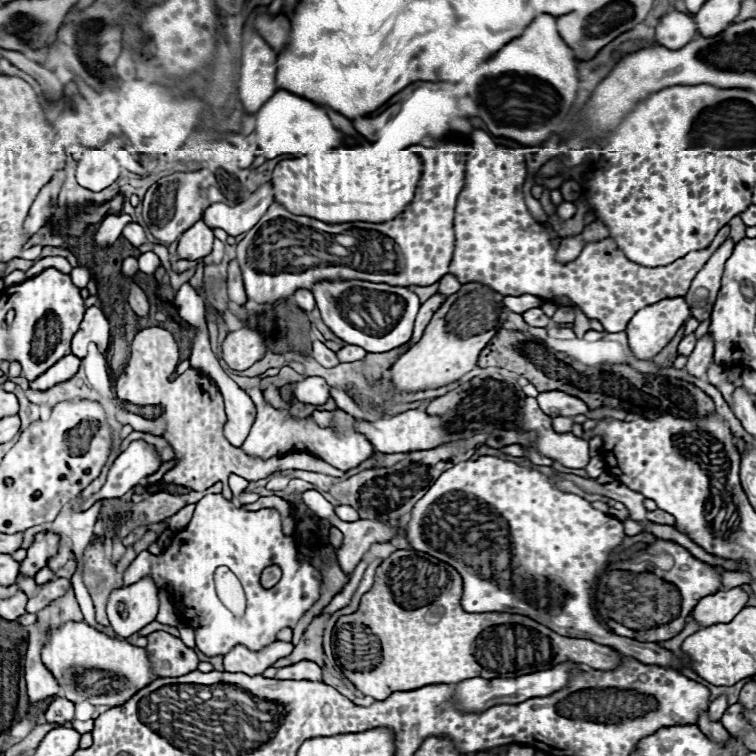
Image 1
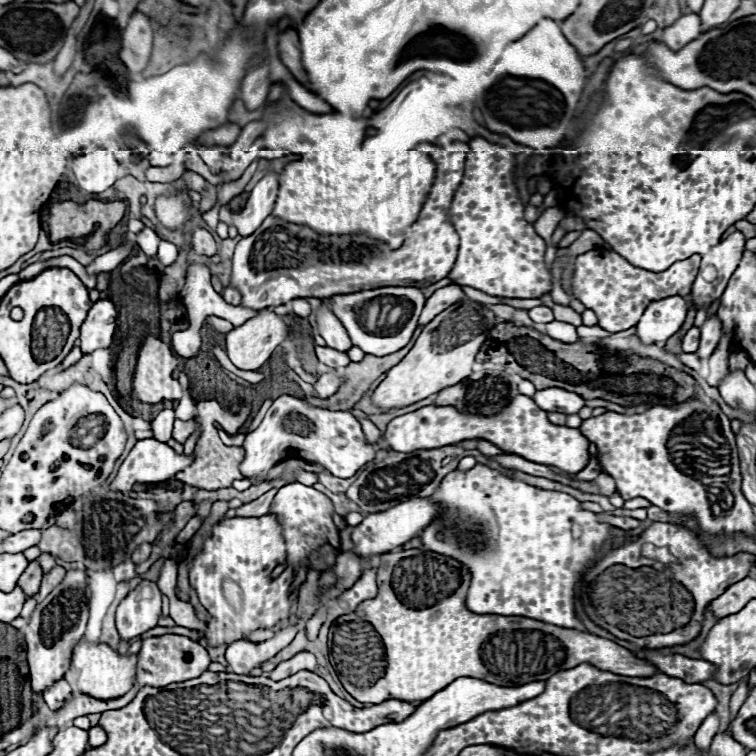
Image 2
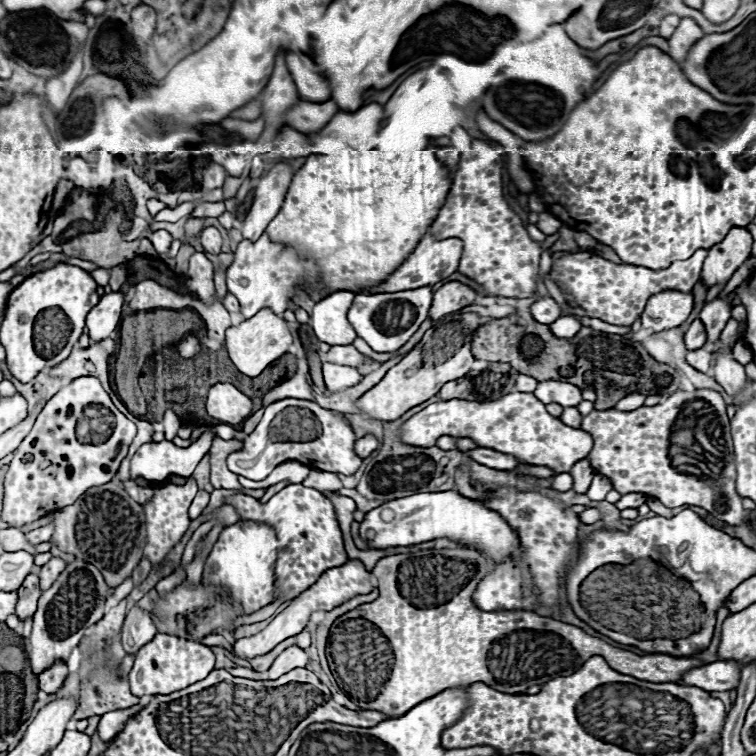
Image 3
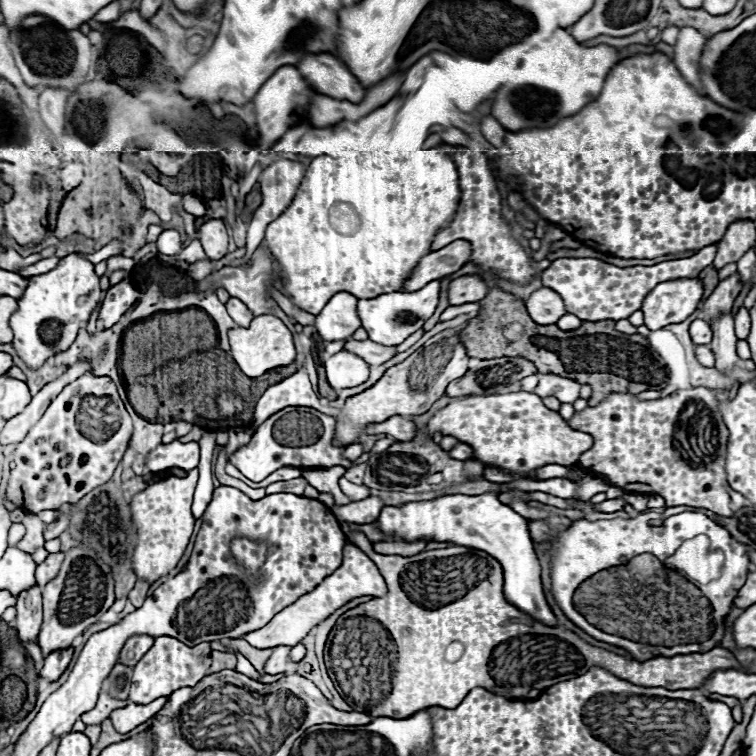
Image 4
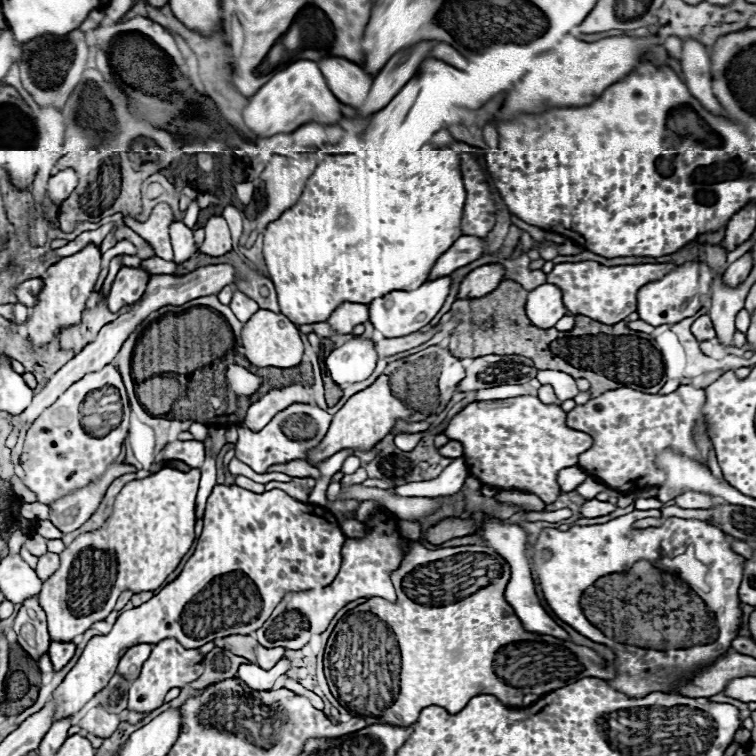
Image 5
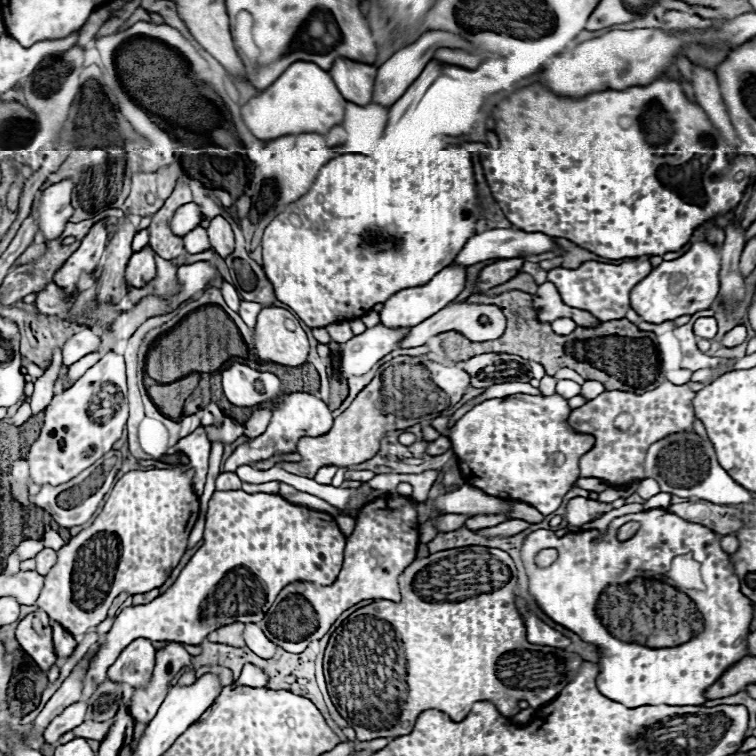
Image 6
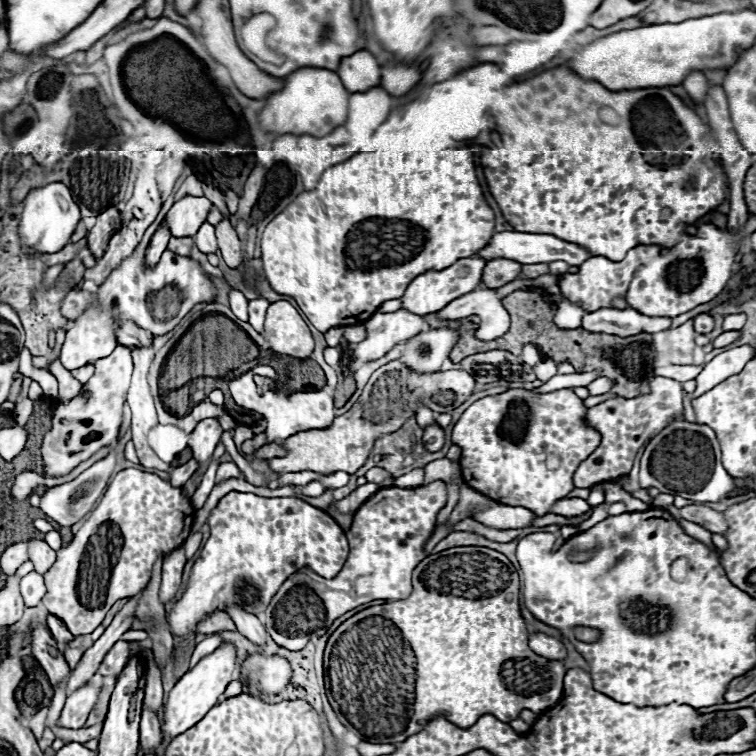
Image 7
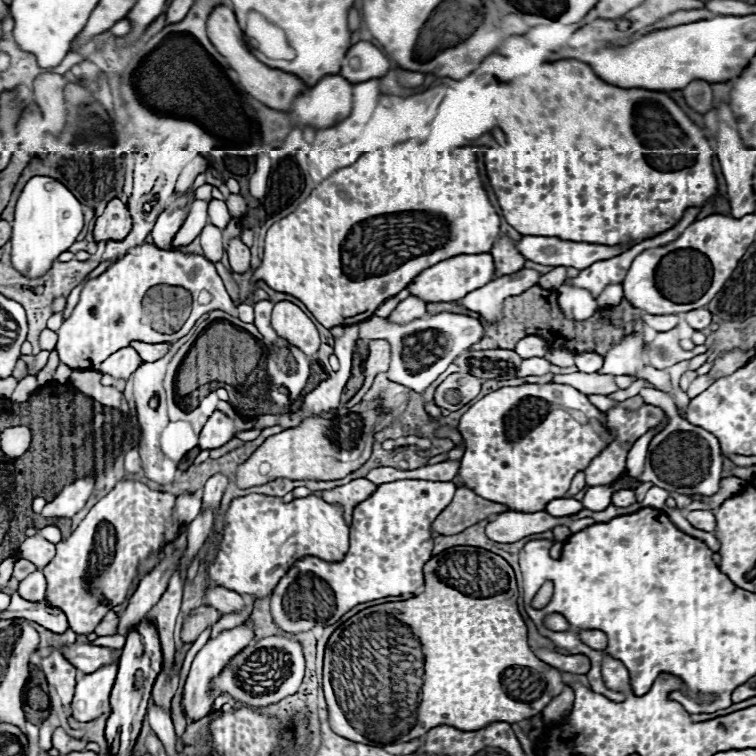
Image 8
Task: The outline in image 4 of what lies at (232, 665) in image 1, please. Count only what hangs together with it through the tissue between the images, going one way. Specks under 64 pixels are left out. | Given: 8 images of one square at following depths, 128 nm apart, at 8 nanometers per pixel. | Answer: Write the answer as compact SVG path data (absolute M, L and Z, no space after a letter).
M346 544L344 546L344 562L342 562L342 566L332 576L328 576L312 592L300 596L294 604L290 604L284 610L280 610L264 628L250 632L244 638L254 648L260 648L260 650L276 648L276 646L296 646L296 644L300 644L306 638L306 634L314 626L318 626L322 620L326 620L334 610L338 610L346 602L350 602L354 598L360 598L360 596L376 596L376 598L382 598L382 596L386 596L386 592L388 592L386 582L380 576L376 564L358 546Z

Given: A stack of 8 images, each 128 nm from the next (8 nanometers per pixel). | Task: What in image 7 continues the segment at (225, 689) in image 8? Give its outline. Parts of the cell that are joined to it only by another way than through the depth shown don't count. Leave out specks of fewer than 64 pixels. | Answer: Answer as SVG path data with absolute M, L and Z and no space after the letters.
M252 654L242 662L240 682L246 688L256 688L260 696L280 694L292 680L292 666L282 656Z

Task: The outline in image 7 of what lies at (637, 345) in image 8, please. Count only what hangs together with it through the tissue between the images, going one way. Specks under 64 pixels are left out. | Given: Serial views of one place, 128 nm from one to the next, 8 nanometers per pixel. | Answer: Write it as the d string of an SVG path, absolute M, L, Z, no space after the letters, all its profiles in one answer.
M574 372L574 374L556 374L552 376L542 388L536 388L536 392L552 392L558 388L578 388L588 386L592 380L598 378L598 372Z

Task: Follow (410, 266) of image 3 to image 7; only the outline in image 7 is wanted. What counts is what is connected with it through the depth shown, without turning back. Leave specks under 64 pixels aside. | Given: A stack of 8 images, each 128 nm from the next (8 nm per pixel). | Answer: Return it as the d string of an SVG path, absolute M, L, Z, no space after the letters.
M512 230L512 232L498 232L498 234L494 234L492 240L488 242L488 246L478 252L478 256L486 258L486 260L502 256L502 258L518 260L520 264L548 264L548 262L564 260L570 266L580 266L592 254L586 248L578 246L578 244L564 242L564 240L560 240L556 236L550 236L550 234L532 234L532 232L516 232L516 230Z

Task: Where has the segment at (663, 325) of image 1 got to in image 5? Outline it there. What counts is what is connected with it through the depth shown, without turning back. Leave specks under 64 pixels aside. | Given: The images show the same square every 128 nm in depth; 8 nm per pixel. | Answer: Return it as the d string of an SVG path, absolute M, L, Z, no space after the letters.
M686 260L678 268L672 268L664 278L644 284L638 290L638 314L640 320L662 326L662 324L676 324L688 316L694 316L702 308L702 296L710 292L714 272L704 260Z

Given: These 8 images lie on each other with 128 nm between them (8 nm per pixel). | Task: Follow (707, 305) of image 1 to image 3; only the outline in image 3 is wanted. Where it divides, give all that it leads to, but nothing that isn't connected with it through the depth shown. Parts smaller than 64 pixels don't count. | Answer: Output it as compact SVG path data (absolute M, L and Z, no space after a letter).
M734 226L720 244L708 250L708 258L702 268L702 282L706 286L728 282L738 266L750 258L752 242L754 240L746 228Z

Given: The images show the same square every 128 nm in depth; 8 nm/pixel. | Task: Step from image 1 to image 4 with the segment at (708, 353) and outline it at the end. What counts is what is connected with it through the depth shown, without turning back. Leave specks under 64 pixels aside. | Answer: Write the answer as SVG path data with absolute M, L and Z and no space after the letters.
M734 272L726 280L722 280L706 300L706 310L708 310L710 318L714 318L722 312L730 312L730 308L732 308L740 290L742 290L742 280L740 280L738 272Z

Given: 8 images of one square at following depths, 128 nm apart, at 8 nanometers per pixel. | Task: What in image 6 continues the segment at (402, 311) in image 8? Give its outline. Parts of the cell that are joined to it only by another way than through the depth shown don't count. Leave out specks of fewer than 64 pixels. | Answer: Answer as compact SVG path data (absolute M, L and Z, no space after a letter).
M376 324L364 334L354 336L342 344L342 376L366 374L380 358L390 354L406 338L410 328L386 328Z

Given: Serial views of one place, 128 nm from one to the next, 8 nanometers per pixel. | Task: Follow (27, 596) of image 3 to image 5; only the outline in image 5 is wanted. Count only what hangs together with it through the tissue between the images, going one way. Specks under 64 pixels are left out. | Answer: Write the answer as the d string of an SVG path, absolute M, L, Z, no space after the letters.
M28 598L14 622L14 632L18 634L18 644L34 658L40 660L48 652L50 634L46 628L46 614L36 598Z

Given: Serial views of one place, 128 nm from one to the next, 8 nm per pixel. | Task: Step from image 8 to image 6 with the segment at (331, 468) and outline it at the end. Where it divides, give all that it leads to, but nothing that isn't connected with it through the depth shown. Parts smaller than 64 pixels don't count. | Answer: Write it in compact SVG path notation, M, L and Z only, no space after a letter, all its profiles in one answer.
M394 358L382 364L380 374L354 398L350 408L342 412L326 436L302 436L296 444L296 452L302 456L300 462L278 462L280 468L292 474L314 478L322 466L350 468L370 460L380 446L380 440L390 430L404 430L404 420L422 422L436 418L436 388L438 394L446 396L444 408L454 406L470 386L470 376L456 366L442 366L436 362L404 364L402 358Z

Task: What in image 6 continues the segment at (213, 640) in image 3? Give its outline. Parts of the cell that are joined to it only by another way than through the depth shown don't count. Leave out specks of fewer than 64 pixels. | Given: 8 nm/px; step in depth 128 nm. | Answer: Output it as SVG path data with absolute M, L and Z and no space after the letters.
M245 664L243 670L234 684L239 686L249 686L253 688L265 687L269 677L260 668Z

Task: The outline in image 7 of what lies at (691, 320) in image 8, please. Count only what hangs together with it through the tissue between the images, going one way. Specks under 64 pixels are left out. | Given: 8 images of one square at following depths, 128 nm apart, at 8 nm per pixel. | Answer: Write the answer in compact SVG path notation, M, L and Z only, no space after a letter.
M698 314L694 318L694 330L698 334L708 334L712 332L712 328L714 328L714 318L710 314Z

